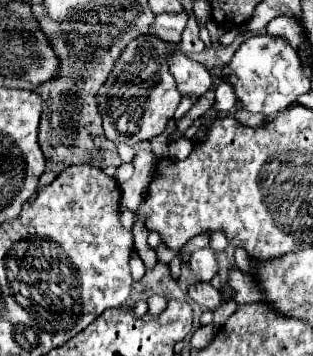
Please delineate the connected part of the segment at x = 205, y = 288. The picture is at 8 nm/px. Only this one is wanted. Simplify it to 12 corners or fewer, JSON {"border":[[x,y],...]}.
{"border":[[210,283],[188,285],[194,303],[208,309],[220,305],[220,291]]}

